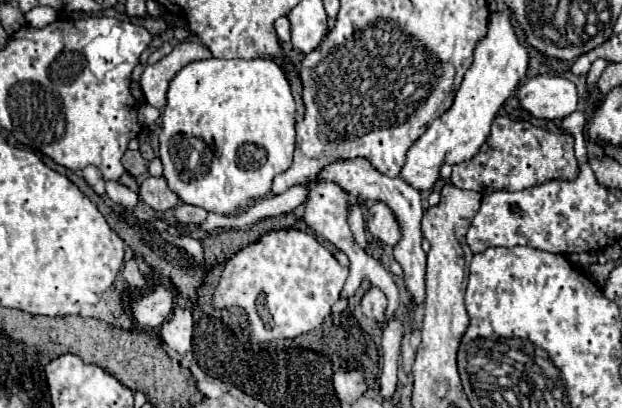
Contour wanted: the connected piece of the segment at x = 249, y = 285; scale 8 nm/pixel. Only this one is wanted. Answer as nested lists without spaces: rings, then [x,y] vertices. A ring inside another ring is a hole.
[[[270,231],[260,241],[240,249],[224,267],[220,283],[214,289],[214,309],[240,307],[246,313],[242,333],[250,343],[266,343],[274,339],[298,337],[316,329],[330,307],[340,299],[340,291],[348,277],[336,257],[320,245],[312,235],[302,231]],[[266,293],[270,315],[274,317],[274,329],[266,329],[256,313],[256,297]]]

